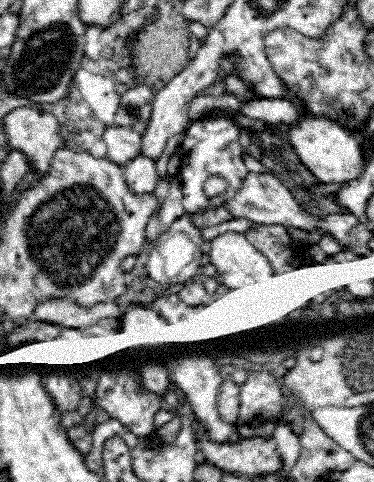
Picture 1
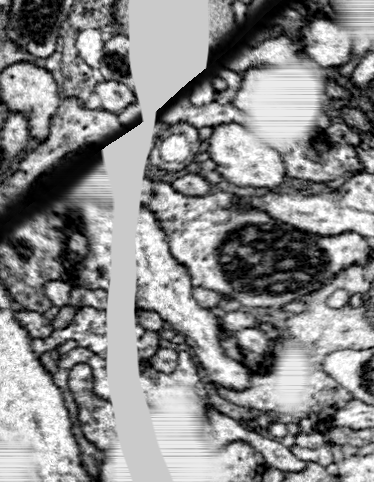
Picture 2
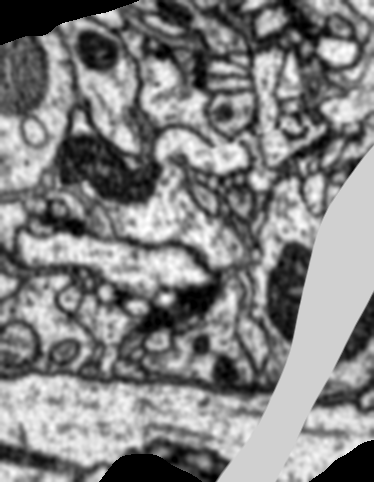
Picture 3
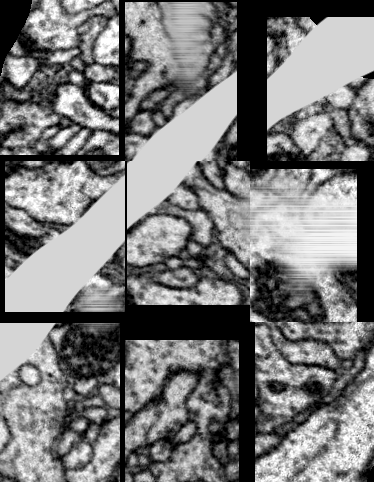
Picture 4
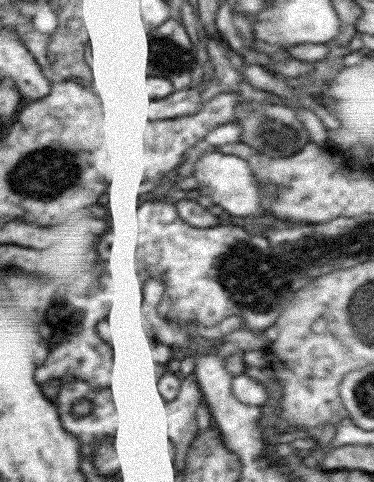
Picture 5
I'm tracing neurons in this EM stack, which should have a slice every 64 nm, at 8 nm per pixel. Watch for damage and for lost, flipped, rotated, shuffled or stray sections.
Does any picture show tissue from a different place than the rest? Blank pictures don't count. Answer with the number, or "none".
none

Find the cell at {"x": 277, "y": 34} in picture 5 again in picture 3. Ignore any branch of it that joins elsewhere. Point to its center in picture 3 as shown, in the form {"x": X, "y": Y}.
{"x": 341, "y": 53}

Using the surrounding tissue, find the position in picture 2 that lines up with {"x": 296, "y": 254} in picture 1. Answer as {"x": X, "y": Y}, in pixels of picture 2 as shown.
{"x": 309, "y": 148}

